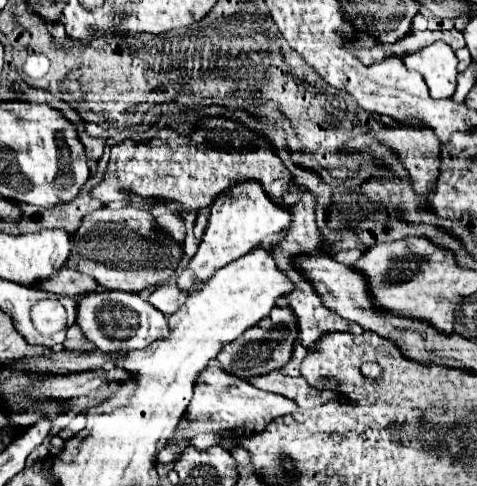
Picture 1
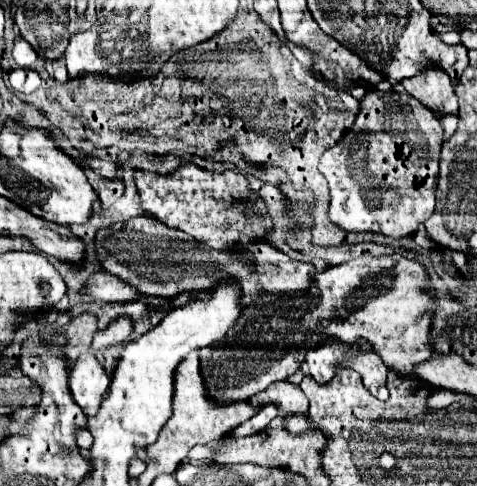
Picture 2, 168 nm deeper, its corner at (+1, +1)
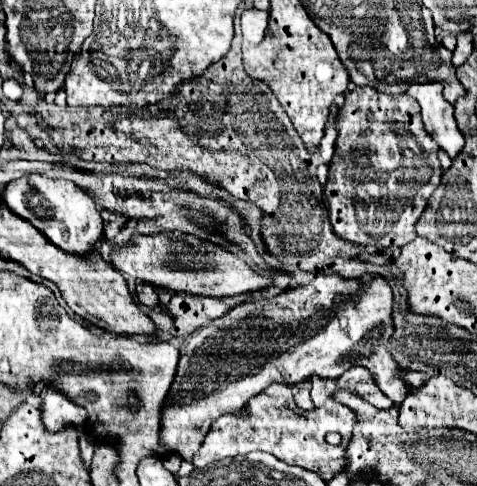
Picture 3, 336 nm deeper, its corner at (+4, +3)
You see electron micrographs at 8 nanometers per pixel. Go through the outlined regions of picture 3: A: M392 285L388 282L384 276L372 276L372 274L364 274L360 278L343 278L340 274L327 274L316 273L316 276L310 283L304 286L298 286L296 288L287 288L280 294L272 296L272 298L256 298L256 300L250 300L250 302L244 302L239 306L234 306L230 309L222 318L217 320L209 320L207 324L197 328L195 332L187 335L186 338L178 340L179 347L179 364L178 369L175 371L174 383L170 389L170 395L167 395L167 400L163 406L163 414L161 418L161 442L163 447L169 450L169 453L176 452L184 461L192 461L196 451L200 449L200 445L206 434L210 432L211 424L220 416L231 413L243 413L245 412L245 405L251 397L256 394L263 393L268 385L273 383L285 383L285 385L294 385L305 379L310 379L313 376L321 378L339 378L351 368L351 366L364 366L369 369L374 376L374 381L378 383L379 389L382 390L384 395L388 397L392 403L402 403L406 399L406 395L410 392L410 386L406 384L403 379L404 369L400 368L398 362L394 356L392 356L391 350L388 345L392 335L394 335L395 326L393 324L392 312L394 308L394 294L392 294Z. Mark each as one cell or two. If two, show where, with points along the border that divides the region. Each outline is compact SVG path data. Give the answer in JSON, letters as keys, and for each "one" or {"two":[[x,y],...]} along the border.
{"A":"one"}

